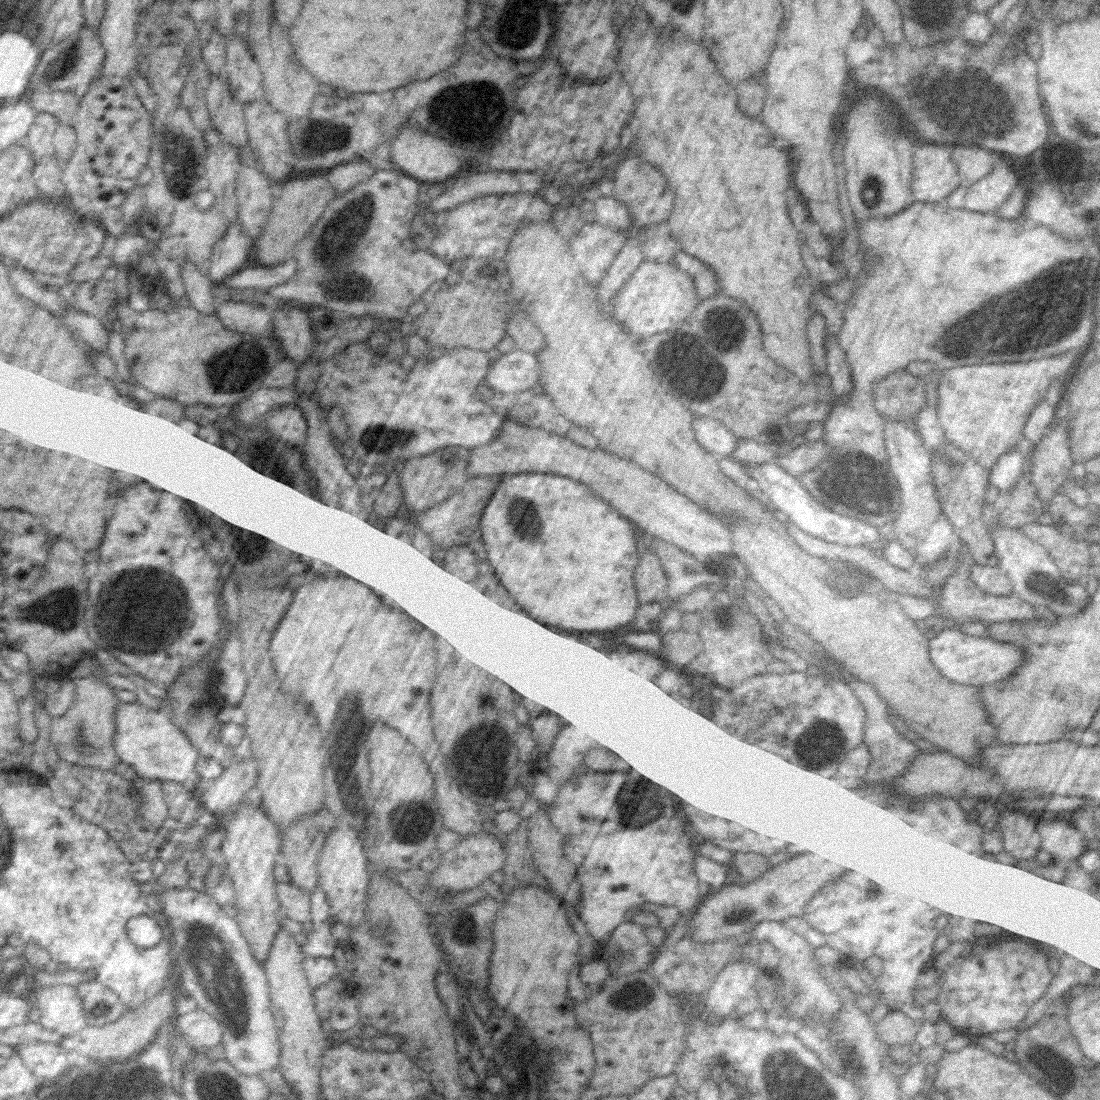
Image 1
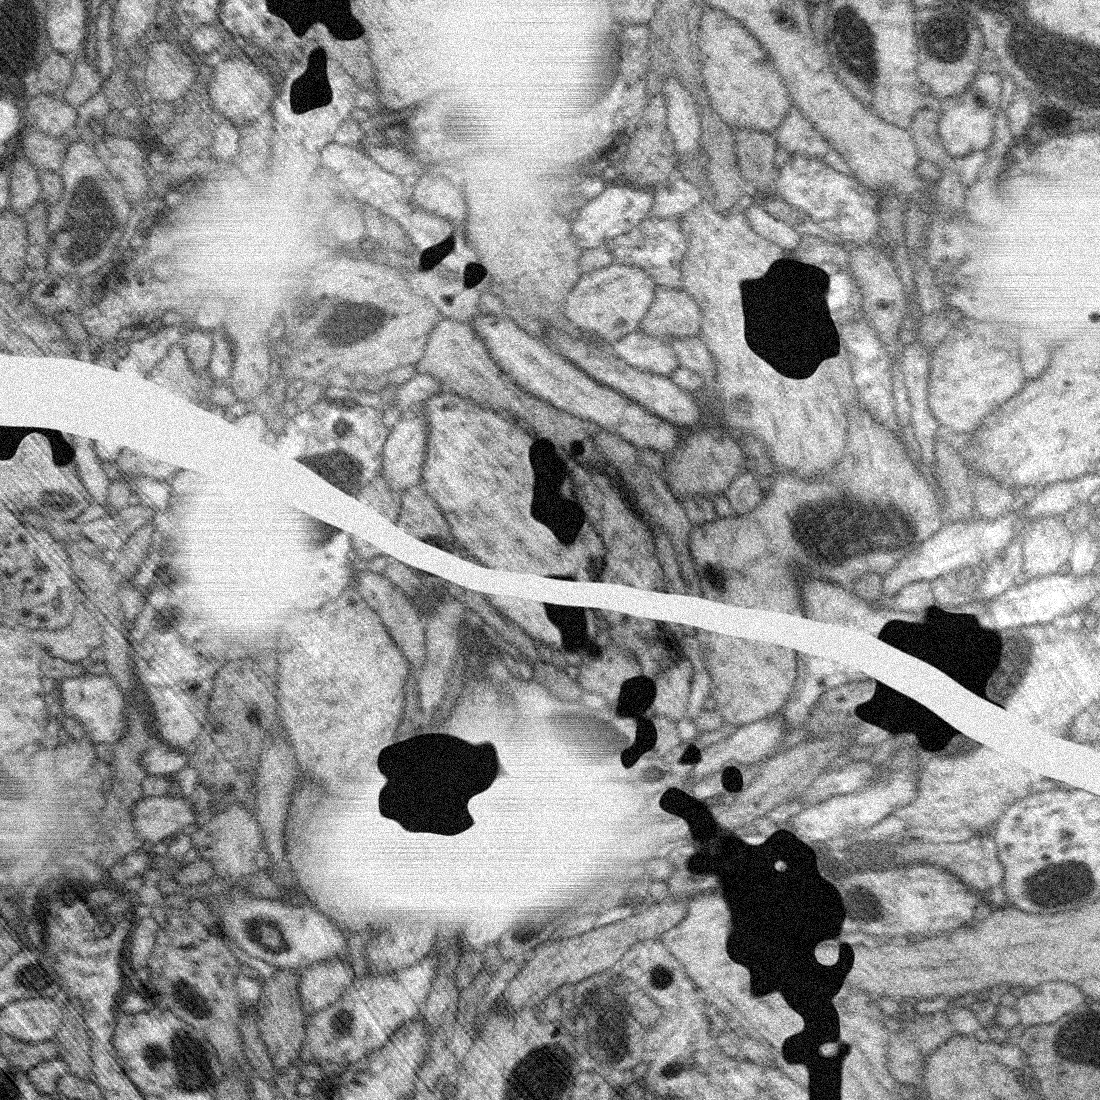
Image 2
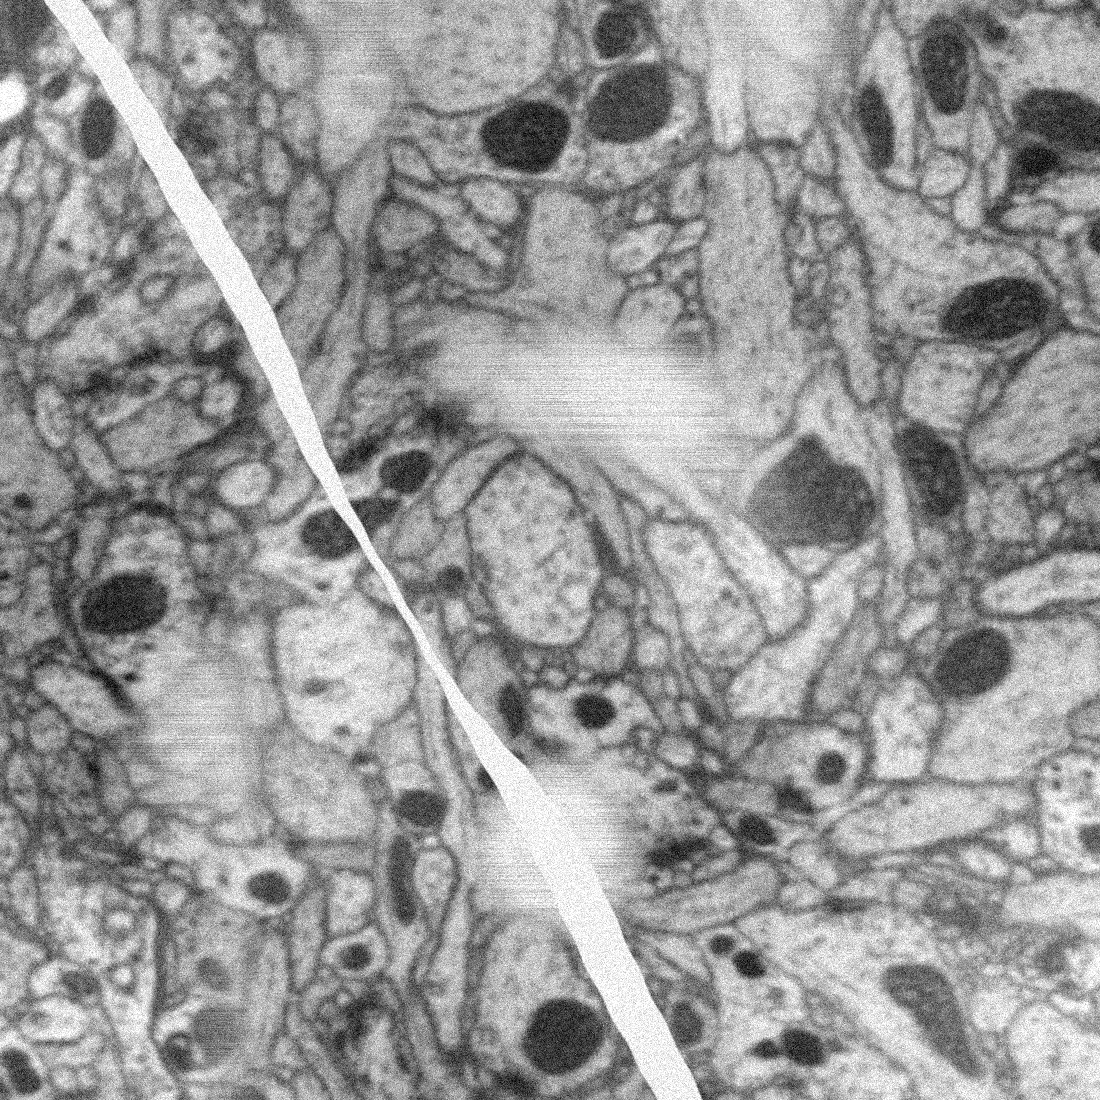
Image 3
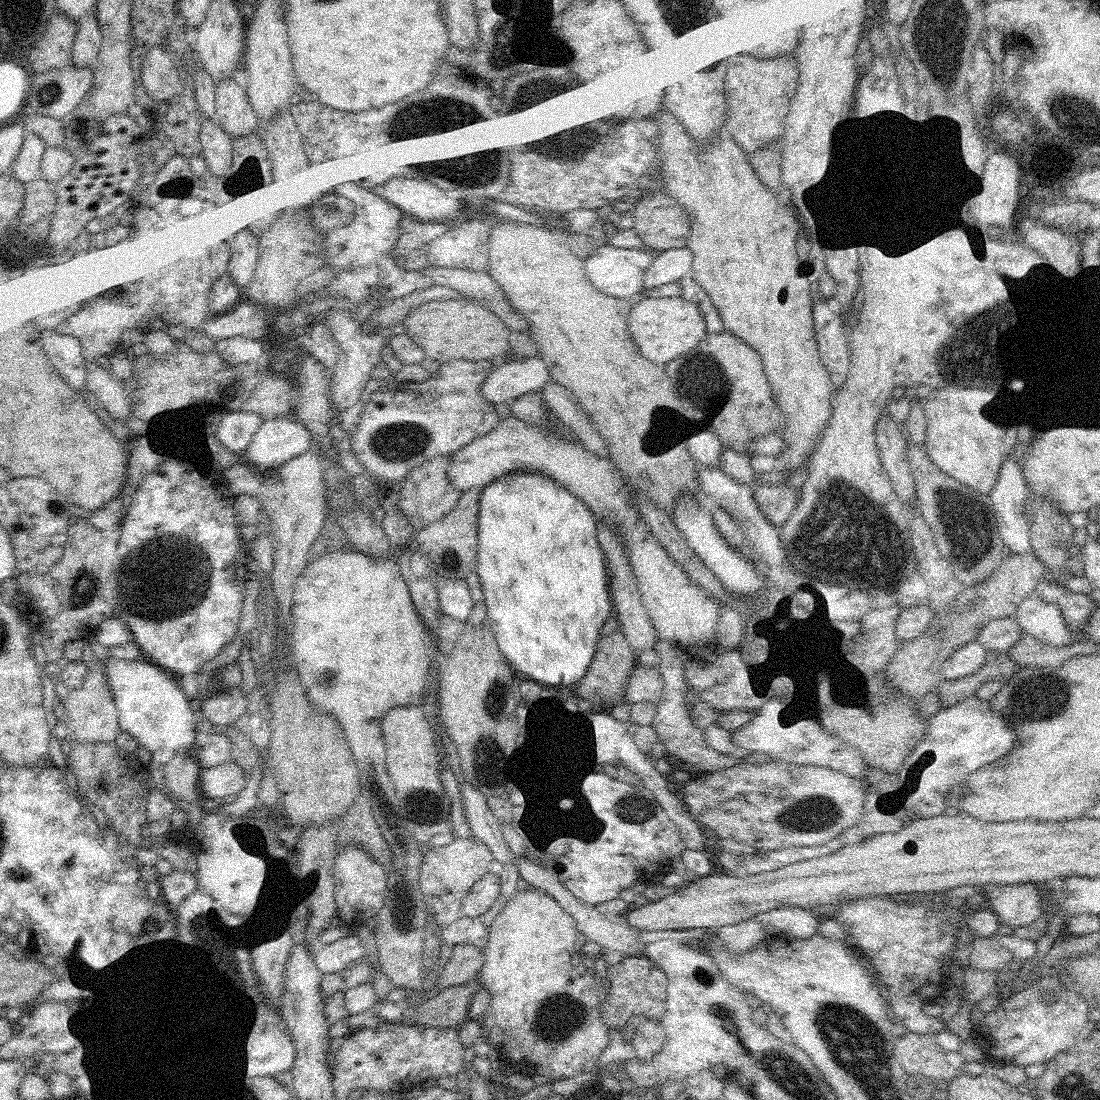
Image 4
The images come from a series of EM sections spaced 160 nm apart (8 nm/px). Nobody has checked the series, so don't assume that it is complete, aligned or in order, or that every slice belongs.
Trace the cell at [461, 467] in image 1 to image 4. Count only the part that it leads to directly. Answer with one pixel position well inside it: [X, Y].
[426, 493]

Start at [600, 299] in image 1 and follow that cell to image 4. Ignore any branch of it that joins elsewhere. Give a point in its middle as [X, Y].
[674, 265]

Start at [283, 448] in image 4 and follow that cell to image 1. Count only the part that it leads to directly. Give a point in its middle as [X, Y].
[289, 422]

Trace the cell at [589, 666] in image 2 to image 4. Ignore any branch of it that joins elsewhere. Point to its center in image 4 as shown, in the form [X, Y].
[612, 662]

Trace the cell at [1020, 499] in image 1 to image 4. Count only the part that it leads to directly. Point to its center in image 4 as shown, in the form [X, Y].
[917, 661]

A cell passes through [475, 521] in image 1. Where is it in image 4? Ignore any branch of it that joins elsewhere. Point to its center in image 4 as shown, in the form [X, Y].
[455, 545]

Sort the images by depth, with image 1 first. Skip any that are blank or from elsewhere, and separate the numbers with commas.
1, 4, 3, 2

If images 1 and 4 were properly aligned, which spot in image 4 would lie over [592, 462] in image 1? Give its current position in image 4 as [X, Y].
[597, 480]

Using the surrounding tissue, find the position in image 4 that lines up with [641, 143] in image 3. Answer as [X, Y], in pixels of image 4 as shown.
[596, 170]

